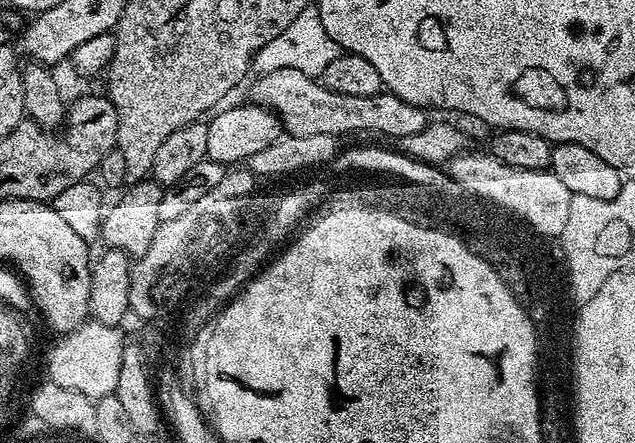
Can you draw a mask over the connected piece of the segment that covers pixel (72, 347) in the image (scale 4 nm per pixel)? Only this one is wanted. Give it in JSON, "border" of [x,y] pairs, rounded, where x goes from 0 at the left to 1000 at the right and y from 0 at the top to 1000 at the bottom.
{"border":[[[140,718],[117,747],[99,752],[76,804],[74,856],[91,871],[104,871],[104,880],[123,880],[123,889],[135,889],[150,905],[178,892],[186,871],[186,835],[192,835],[198,774],[198,761],[189,747],[187,738]]]}

